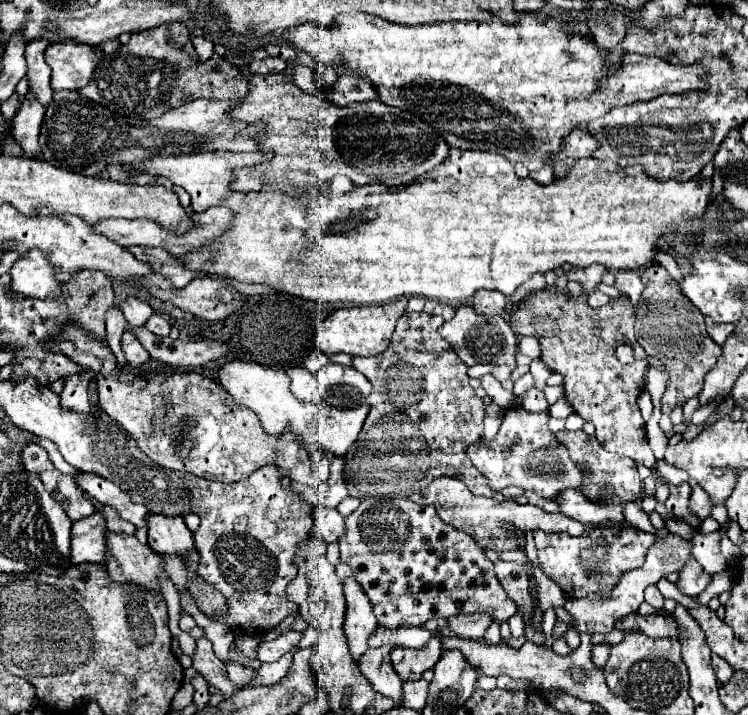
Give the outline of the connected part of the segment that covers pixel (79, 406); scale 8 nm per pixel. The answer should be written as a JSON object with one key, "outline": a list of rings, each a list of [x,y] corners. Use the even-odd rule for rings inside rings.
{"outline":[[[90,372],[84,374],[72,374],[70,380],[66,380],[64,390],[60,394],[60,404],[66,410],[74,410],[74,412],[90,412],[90,400],[88,400],[88,384],[90,384]]]}

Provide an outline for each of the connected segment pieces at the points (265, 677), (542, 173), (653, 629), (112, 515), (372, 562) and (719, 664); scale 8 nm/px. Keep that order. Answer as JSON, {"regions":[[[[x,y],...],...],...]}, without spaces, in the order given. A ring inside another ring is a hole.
{"regions":[[[[284,654],[278,662],[262,664],[256,670],[254,678],[244,688],[248,688],[248,686],[272,686],[272,684],[276,684],[280,678],[284,678],[288,674],[290,666],[292,666],[292,654]]],[[[544,166],[538,172],[530,172],[530,178],[540,184],[550,184],[554,180],[554,170],[552,170],[552,166]]],[[[632,614],[632,616],[624,616],[624,620],[616,622],[618,630],[640,630],[646,636],[652,638],[664,638],[664,636],[678,636],[676,624],[672,618],[666,616],[640,616],[640,614]]],[[[106,506],[102,512],[106,514],[106,528],[108,528],[108,530],[112,530],[112,532],[124,532],[124,534],[134,534],[136,528],[134,528],[130,522],[122,520],[120,514],[118,514],[114,508],[108,508],[108,506]]],[[[408,498],[362,500],[360,506],[346,518],[346,532],[338,538],[338,544],[340,560],[350,564],[354,578],[360,582],[374,606],[378,624],[386,628],[424,626],[424,622],[434,618],[450,618],[454,614],[470,612],[494,612],[494,620],[506,622],[518,612],[516,602],[510,600],[500,586],[494,574],[494,564],[484,556],[484,550],[470,534],[444,524],[432,506],[420,506]]],[[[712,654],[712,668],[714,668],[714,672],[716,672],[716,678],[718,678],[718,684],[722,686],[722,684],[726,684],[728,680],[730,680],[730,676],[732,676],[732,666],[726,662],[726,660],[720,660],[720,656],[716,656],[716,654]]]]}

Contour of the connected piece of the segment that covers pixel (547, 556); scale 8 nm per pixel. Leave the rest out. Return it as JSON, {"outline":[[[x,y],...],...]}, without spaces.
{"outline":[[[624,526],[624,528],[592,528],[582,532],[580,536],[570,536],[566,532],[542,532],[542,530],[534,530],[534,544],[538,550],[538,560],[540,560],[540,568],[542,572],[552,578],[566,594],[578,596],[578,594],[592,594],[592,592],[602,592],[608,594],[610,588],[614,588],[614,584],[618,584],[622,572],[634,570],[638,566],[644,564],[646,552],[652,546],[652,540],[656,540],[652,534],[636,530],[632,526]]]}

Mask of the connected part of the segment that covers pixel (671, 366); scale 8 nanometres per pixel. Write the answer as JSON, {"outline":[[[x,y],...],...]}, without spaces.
{"outline":[[[662,266],[646,268],[642,274],[642,282],[644,282],[644,292],[638,302],[638,314],[634,326],[636,340],[648,356],[662,360],[666,372],[670,374],[670,386],[662,398],[662,414],[670,414],[676,406],[700,394],[704,376],[708,374],[708,370],[714,368],[722,348],[708,336],[704,326],[704,316],[680,292],[678,284],[670,278],[670,274]]]}

